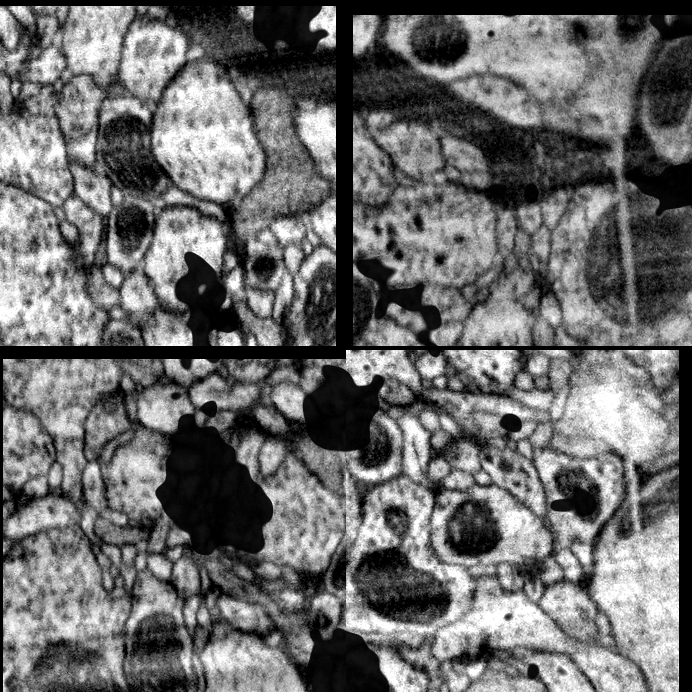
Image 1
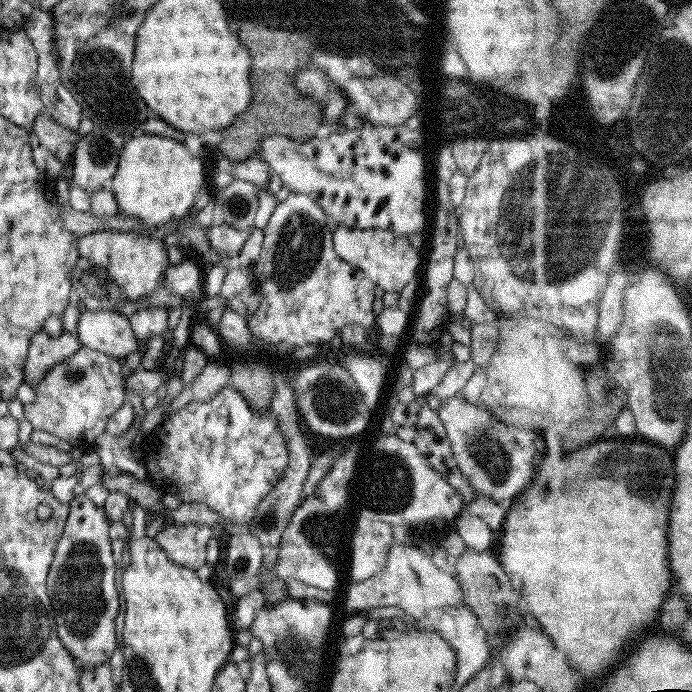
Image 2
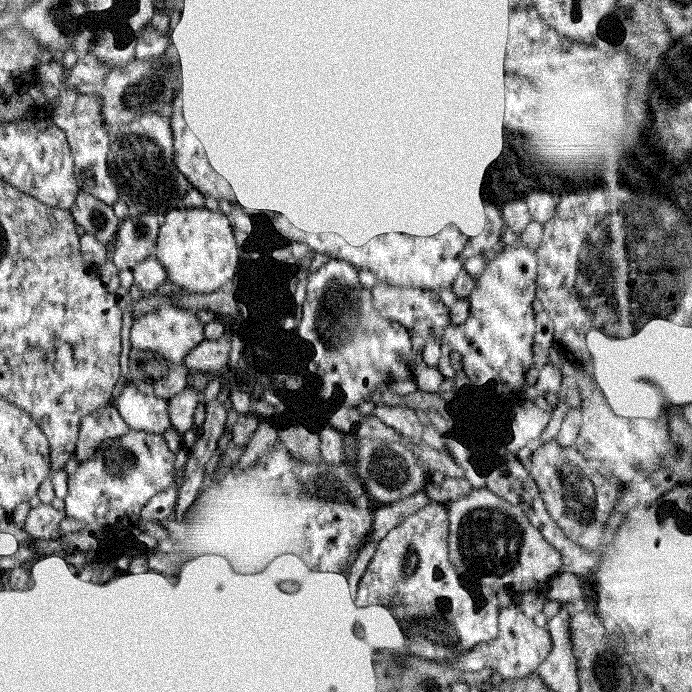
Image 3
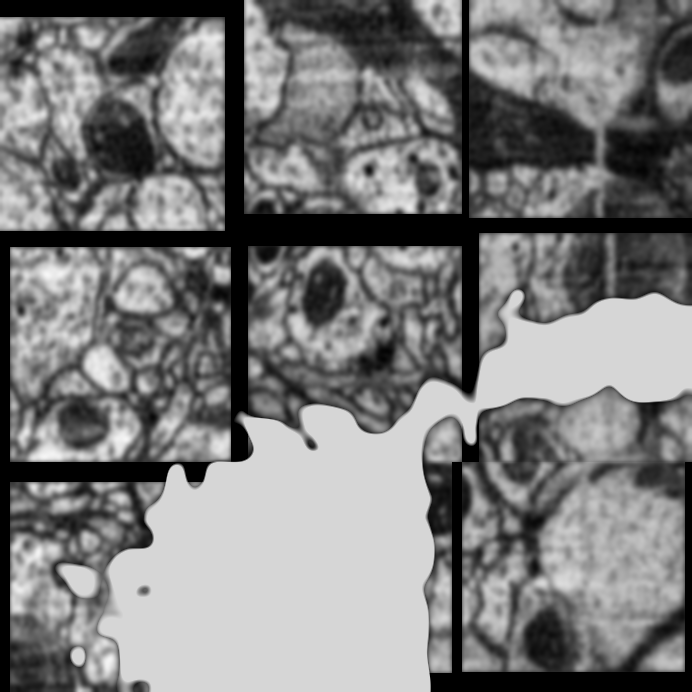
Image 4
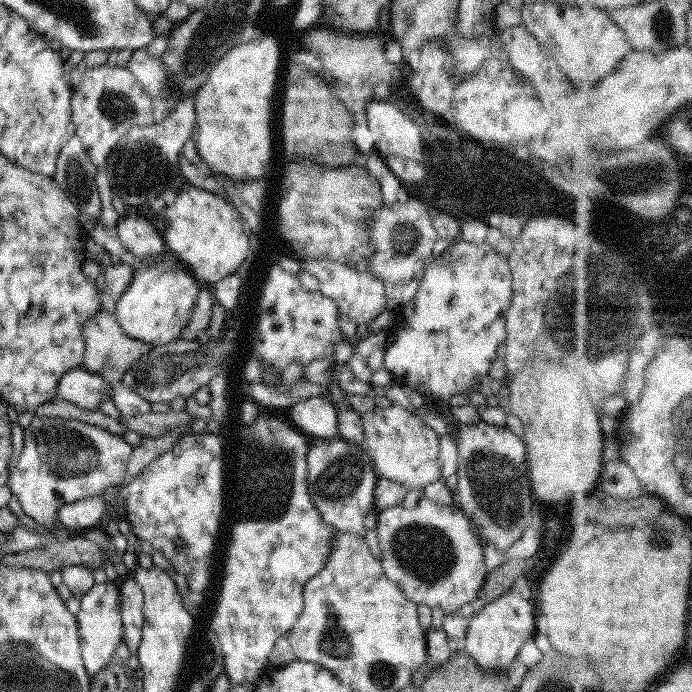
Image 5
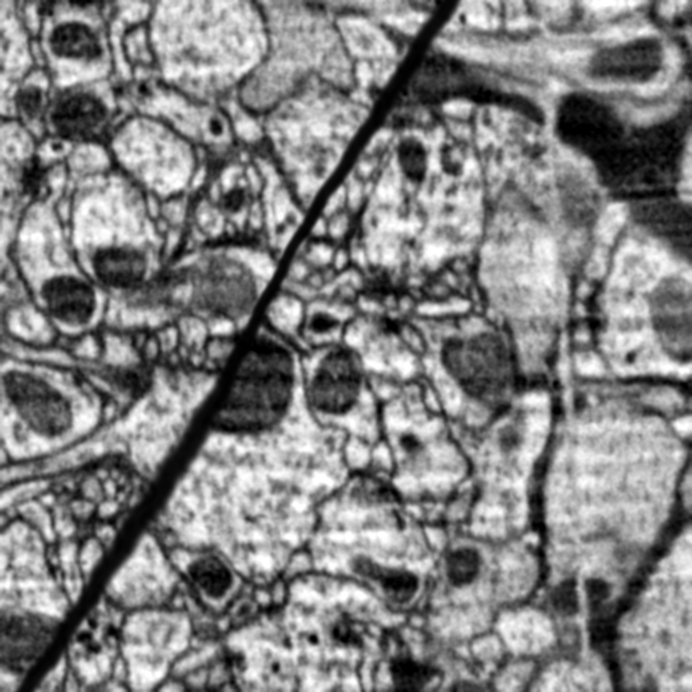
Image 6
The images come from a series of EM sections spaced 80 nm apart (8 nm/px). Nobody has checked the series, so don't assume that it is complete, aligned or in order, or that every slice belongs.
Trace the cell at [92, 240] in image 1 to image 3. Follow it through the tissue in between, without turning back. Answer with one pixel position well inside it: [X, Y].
[99, 220]

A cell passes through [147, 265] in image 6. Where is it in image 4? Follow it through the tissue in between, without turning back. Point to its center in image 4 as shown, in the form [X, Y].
[145, 292]

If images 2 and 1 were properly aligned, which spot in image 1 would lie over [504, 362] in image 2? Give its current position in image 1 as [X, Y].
[582, 395]

